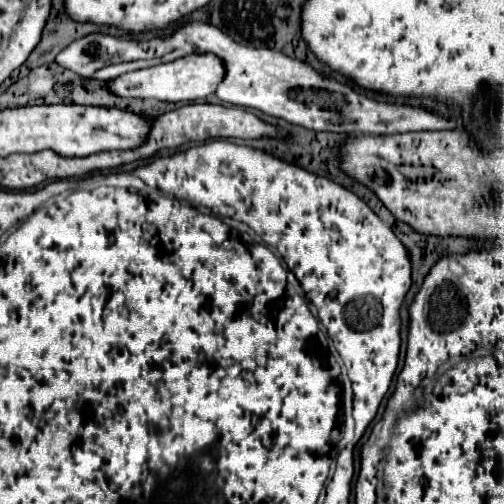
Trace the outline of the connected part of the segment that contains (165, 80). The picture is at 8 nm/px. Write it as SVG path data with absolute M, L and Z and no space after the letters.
M188 54L168 64L158 64L146 70L136 70L122 74L110 82L112 92L124 98L156 98L166 102L190 102L202 100L216 92L218 84L224 80L224 62L216 54Z

